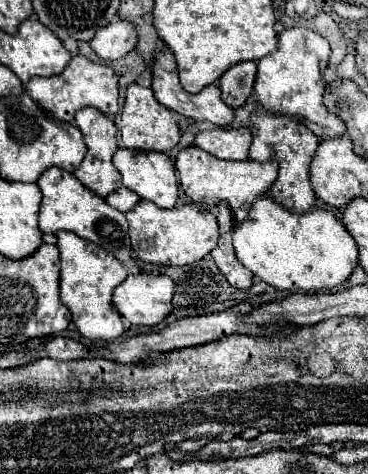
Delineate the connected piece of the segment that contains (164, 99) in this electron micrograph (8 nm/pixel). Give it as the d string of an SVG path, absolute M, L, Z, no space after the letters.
M163 48L163 50L155 52L151 74L153 74L153 86L151 88L155 90L155 98L163 106L167 106L167 108L171 108L171 110L175 110L175 112L179 112L187 118L193 118L197 122L211 122L211 124L217 124L217 126L227 126L227 124L233 122L233 110L221 100L221 90L215 84L205 86L199 94L189 94L189 92L183 90L183 86L179 82L179 76L177 76L177 62L175 62L175 56L173 56L171 50Z

